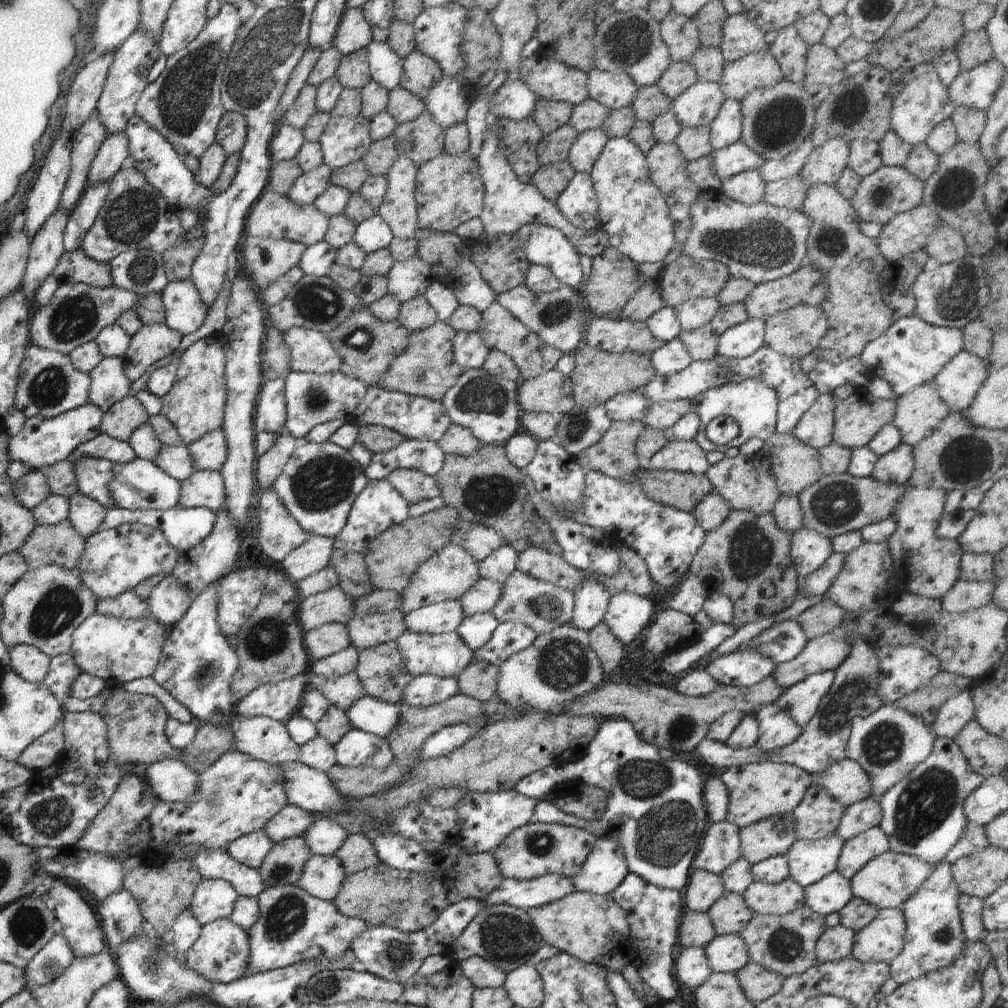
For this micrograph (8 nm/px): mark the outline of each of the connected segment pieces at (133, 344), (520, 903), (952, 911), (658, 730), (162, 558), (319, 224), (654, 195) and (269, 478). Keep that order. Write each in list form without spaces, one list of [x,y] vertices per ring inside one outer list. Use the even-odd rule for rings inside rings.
[[[164,323],[143,324],[131,337],[123,358],[129,381],[137,381],[155,362],[169,357],[180,346],[182,337]]]
[[[548,873],[530,880],[502,879],[500,886],[495,888],[484,902],[487,905],[510,905],[528,910],[530,907],[538,908],[568,896],[575,890],[573,877],[562,876],[560,873]]]
[[[940,862],[935,864],[920,888],[901,904],[900,909],[906,923],[904,944],[900,954],[889,962],[889,976],[899,986],[947,967],[960,956],[963,946],[967,944],[958,908],[960,895],[961,892],[952,876],[951,865]]]
[[[772,676],[749,687],[718,685],[710,694],[701,697],[684,696],[676,692],[671,685],[648,685],[648,688],[636,688],[628,684],[610,684],[606,680],[602,686],[588,694],[562,705],[555,713],[564,712],[570,716],[599,714],[602,718],[620,716],[630,721],[644,742],[659,749],[670,749],[675,753],[684,754],[694,751],[698,743],[707,738],[709,724],[718,720],[724,713],[740,711],[743,714],[756,714],[761,705],[774,703],[785,690],[776,684]]]
[[[126,523],[86,538],[78,568],[71,571],[80,577],[98,602],[133,591],[137,584],[151,576],[172,575],[179,555],[180,552],[158,529],[140,523]]]
[[[269,187],[252,204],[246,220],[246,232],[248,235],[293,240],[304,244],[304,246],[324,241],[328,227],[329,217],[320,212],[314,205],[293,203],[287,196],[274,193]]]
[[[627,137],[608,139],[590,172],[599,202],[601,229],[614,247],[635,263],[664,262],[676,246],[674,221],[661,190],[652,184],[645,154]]]
[[[286,427],[277,435],[278,438],[272,448],[266,454],[257,457],[255,462],[255,480],[260,491],[273,488],[273,482],[277,476],[280,476],[294,449],[306,442],[304,438],[293,437]]]

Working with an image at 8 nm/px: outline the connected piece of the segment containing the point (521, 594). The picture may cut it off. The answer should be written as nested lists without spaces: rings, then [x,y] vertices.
[[[516,569],[503,583],[500,598],[491,610],[499,623],[512,621],[528,625],[536,634],[548,633],[566,625],[572,618],[574,593],[568,589],[528,576]]]

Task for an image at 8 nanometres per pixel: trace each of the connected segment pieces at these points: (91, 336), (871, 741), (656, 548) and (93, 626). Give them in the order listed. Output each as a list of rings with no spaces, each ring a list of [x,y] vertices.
[[[61,281],[49,303],[40,305],[32,316],[29,322],[29,340],[37,347],[68,355],[77,346],[94,341],[103,328],[116,323],[123,312],[133,309],[137,296],[114,284],[101,289],[84,283]]]
[[[886,703],[870,716],[852,719],[847,758],[856,761],[867,772],[873,798],[879,800],[892,785],[908,776],[917,764],[930,756],[935,739],[932,728],[927,727],[919,716],[896,704]]]
[[[589,470],[585,473],[585,487],[581,494],[581,507],[575,513],[568,512],[567,516],[592,528],[610,529],[616,543],[630,547],[646,561],[648,572],[657,589],[663,592],[670,592],[674,585],[686,575],[694,555],[702,546],[706,533],[696,522],[692,513],[653,501],[637,486],[635,480],[632,483],[620,482],[597,470]]]
[[[94,613],[73,632],[69,653],[82,672],[123,684],[154,674],[168,630],[154,618],[117,619]]]

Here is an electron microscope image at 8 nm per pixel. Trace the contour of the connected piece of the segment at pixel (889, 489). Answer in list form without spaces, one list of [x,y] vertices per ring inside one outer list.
[[[848,472],[824,475],[800,494],[803,526],[829,539],[847,532],[860,532],[866,525],[890,517],[896,501],[908,486],[896,483],[887,485],[872,477],[853,477]]]

